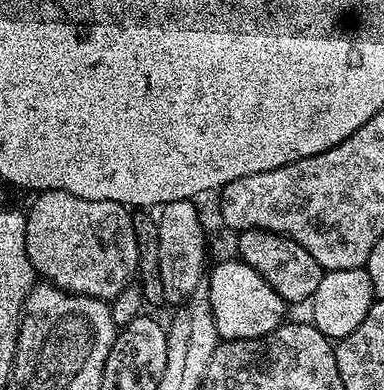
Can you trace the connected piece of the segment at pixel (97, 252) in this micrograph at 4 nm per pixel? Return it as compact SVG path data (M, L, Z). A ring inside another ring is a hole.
M54 189L38 192L34 197L37 198L33 206L25 213L27 255L33 264L34 274L42 282L54 285L65 293L112 302L130 285L137 273L137 244L130 210L114 201L79 199L79 195Z

